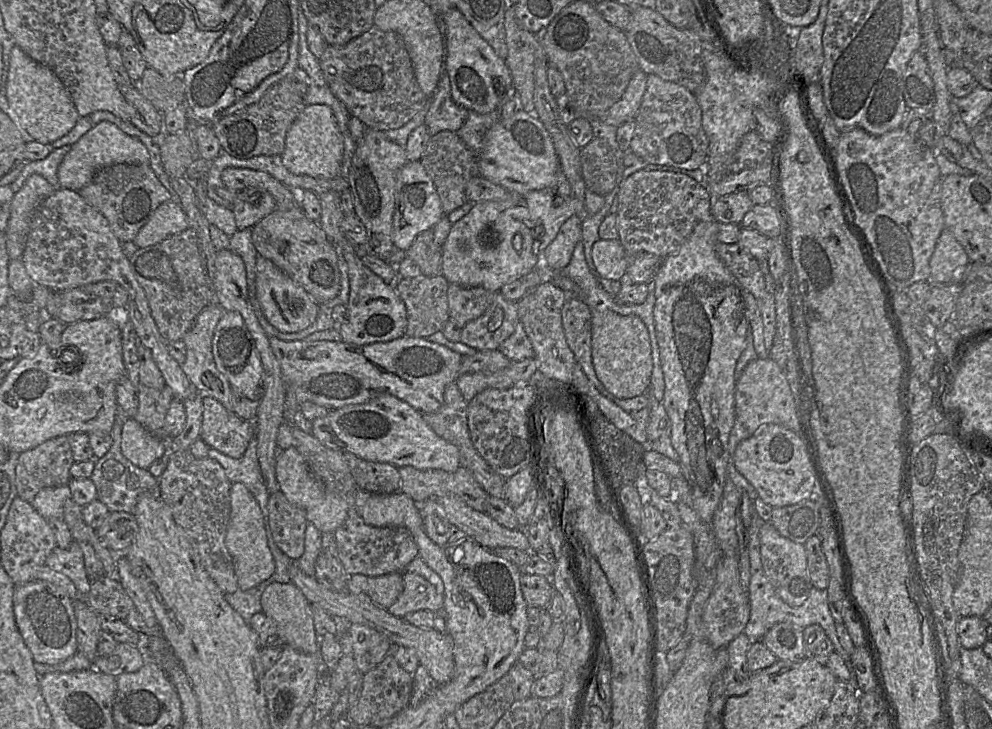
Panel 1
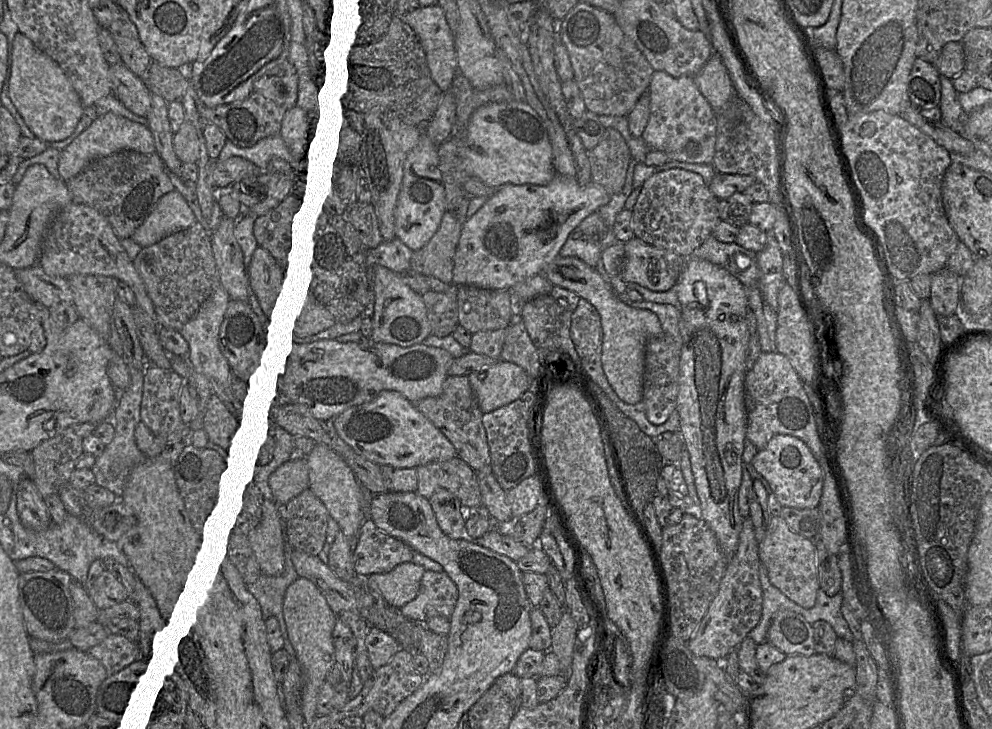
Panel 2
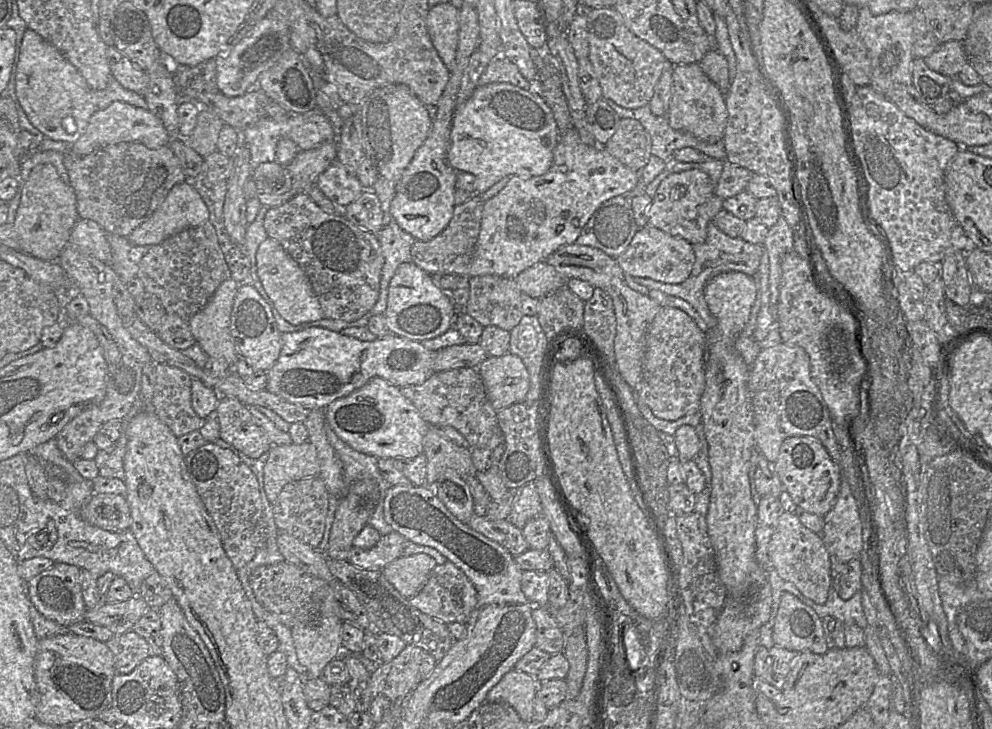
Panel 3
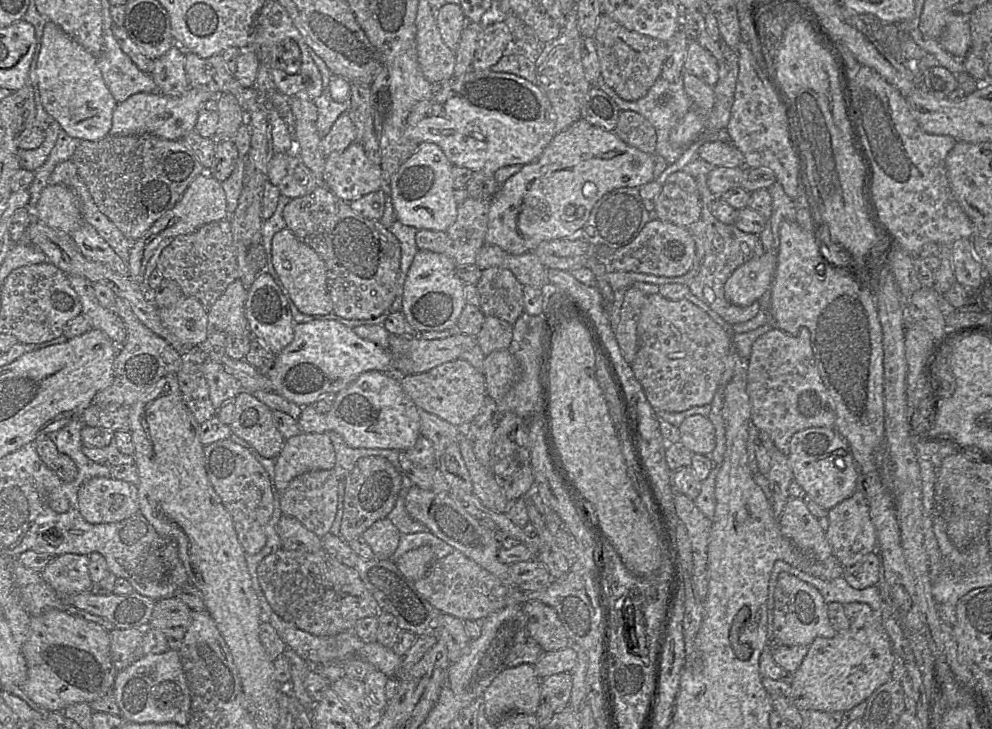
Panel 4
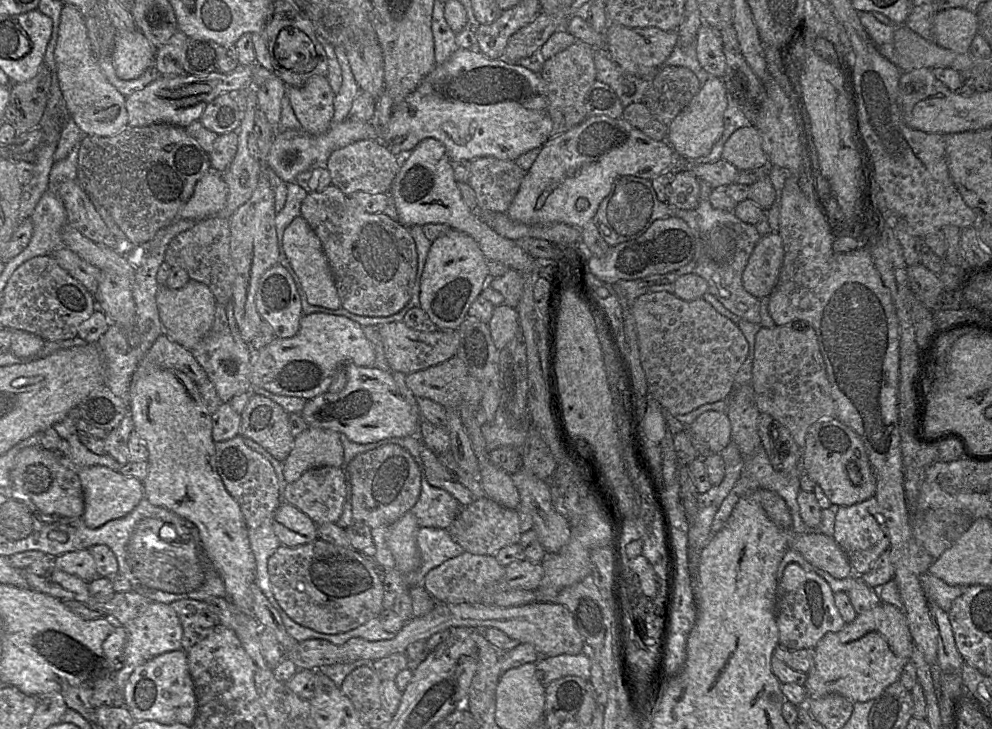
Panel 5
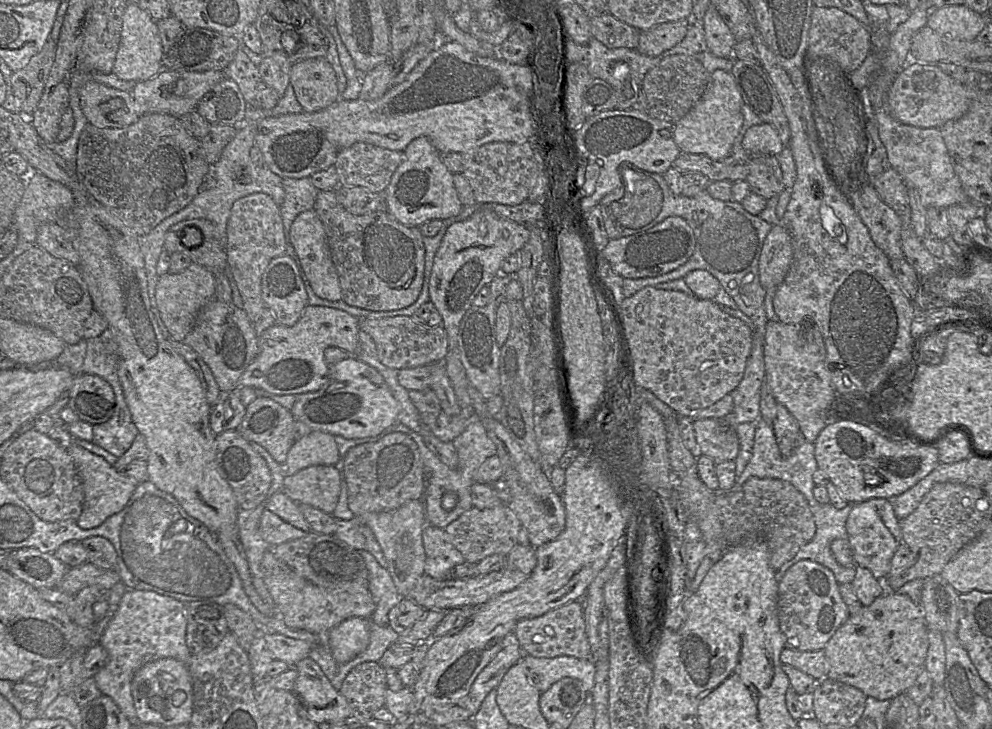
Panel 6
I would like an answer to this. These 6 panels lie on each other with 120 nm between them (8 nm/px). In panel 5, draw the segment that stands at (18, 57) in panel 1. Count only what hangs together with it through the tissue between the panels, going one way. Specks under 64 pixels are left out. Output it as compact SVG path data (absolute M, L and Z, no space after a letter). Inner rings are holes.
M65 5L61 11L54 61L54 75L69 117L77 124L83 135L109 137L127 128L126 97L107 81L101 71L91 49L86 17L74 5Z

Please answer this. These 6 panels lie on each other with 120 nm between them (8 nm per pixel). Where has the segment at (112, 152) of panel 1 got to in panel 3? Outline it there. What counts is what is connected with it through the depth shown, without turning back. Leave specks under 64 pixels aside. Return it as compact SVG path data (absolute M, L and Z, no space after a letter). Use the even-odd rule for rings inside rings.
M114 101L105 109L96 111L90 118L83 135L70 145L70 152L84 156L108 145L122 142L138 142L149 149L169 146L171 137L162 121L148 109L133 106L126 102Z

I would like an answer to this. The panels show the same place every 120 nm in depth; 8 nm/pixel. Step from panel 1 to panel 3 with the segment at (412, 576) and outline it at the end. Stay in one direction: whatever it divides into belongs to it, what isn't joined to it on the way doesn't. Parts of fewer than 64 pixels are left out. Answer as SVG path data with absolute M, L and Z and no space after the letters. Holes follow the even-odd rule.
M447 561L433 568L423 588L408 601L422 613L445 624L452 622L466 624L477 604L477 591L464 572L452 562Z

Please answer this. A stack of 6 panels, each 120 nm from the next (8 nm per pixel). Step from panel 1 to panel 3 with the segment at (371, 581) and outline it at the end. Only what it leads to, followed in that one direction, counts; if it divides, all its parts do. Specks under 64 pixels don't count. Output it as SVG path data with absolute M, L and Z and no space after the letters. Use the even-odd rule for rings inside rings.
M417 553L396 558L382 572L403 597L410 599L423 588L436 565L436 561L429 555Z

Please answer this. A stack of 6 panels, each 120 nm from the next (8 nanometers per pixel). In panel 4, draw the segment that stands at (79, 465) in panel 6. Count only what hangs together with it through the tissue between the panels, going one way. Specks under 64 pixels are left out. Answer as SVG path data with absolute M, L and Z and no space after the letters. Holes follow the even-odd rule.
M94 477L78 490L77 507L90 524L120 522L139 511L135 484L110 477Z

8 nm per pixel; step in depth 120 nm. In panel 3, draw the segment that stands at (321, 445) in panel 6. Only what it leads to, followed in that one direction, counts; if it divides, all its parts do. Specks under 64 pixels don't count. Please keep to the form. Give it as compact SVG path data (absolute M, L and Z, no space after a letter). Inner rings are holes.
M308 441L301 444L273 445L267 455L263 482L265 494L271 503L286 484L317 477L319 474L316 449Z

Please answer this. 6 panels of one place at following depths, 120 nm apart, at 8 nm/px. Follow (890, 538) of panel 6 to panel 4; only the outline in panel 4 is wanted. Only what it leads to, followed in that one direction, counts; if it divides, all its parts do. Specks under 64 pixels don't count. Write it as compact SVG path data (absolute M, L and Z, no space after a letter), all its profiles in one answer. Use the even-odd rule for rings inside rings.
M855 491L850 497L828 510L828 529L825 532L835 559L843 566L850 567L858 563L869 553L877 552L878 539L876 529L870 518L867 499L861 491Z

